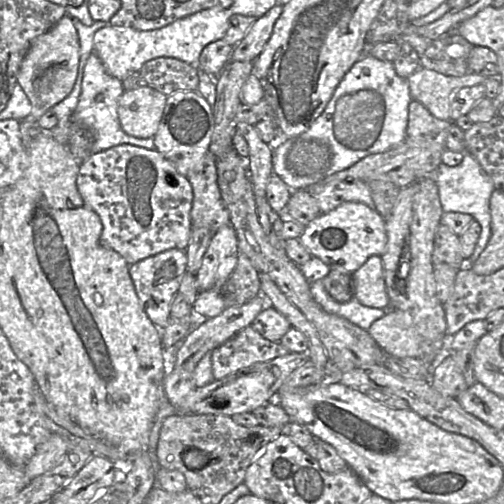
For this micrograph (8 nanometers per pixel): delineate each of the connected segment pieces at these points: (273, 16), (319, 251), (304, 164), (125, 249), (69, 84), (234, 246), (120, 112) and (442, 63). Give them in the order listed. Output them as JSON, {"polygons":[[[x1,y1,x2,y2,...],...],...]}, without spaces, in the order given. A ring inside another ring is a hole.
{"polygons":[[[284,1,255,19,245,37,232,47,230,61,253,61,271,37,275,22,282,12]],[[344,202,335,209,321,213,306,226,298,238,301,245,332,269,349,274,358,270,371,256,381,256,387,245,385,218,374,208,356,202]],[[363,55,344,75,321,115,309,129,272,149,273,173,292,190,305,190,334,173,347,169,362,158,385,152,405,141,409,104,412,101,407,78,398,76,390,61]],[[122,144,89,154,81,161,76,185,86,205,101,220,101,245,116,251,129,265,170,249,185,250,188,246,191,236,192,187,186,176,179,174,173,164,158,151]],[[68,15,32,41,17,74,17,84,22,87,32,105,31,113,23,120,37,120,69,95,77,77,79,52,78,33,73,19]],[[229,224,220,227,212,236,201,267,194,275,198,292,222,289,236,267,238,256,238,242,233,227]],[[149,87,124,90,117,105,117,119,122,131,135,138,153,138,166,99,166,95]],[[451,34,432,41,420,58,420,67,447,76,463,76,468,73,468,56,473,45,462,35]]]}

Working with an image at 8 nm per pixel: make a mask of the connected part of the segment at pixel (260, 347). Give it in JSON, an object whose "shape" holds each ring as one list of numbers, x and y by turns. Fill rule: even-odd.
{"shape":[[249,326,212,351,213,376,215,380,220,380,289,353,279,342,265,339]]}

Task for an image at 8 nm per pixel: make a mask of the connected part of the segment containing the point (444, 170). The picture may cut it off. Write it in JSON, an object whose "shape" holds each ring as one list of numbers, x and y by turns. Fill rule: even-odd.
{"shape":[[467,151,463,152,462,162,456,166,448,166,441,163,433,174,433,179,438,187,440,203,444,213,460,212,469,214,481,226,481,233,475,245,473,254,465,261,474,263,486,247,491,235,491,213,489,201,495,190,492,179,483,170,477,160]]}

